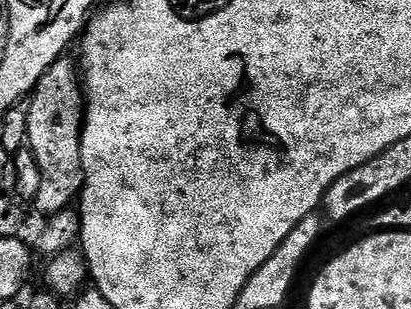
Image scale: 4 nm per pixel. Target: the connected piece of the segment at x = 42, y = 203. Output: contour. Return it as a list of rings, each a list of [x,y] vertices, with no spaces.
[[[70,57],[57,59],[40,77],[28,102],[26,143],[36,161],[40,183],[32,206],[49,217],[65,211],[79,198],[82,189],[82,121],[84,118],[84,84],[80,67]]]

